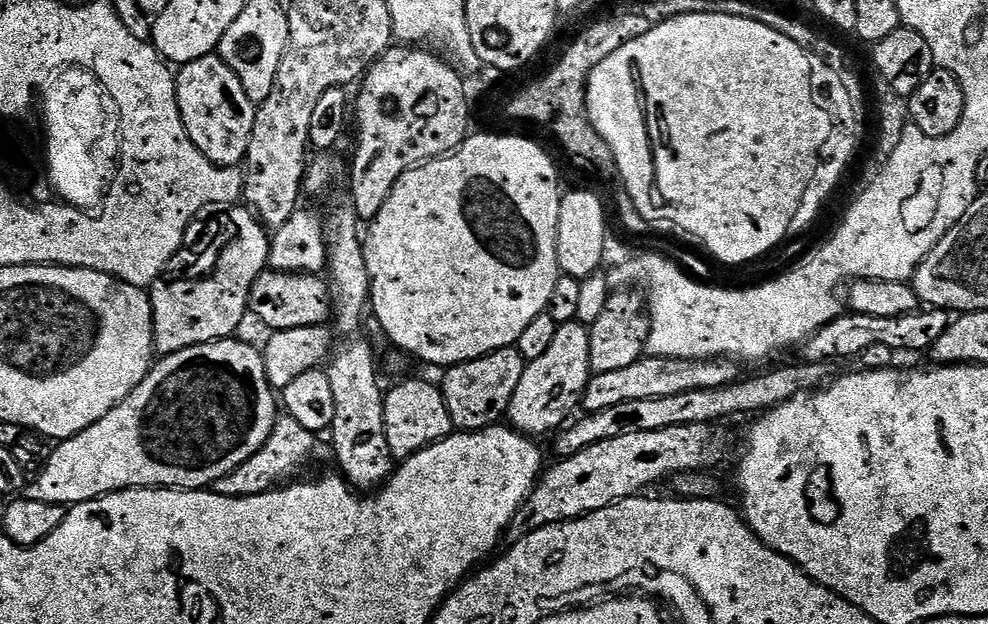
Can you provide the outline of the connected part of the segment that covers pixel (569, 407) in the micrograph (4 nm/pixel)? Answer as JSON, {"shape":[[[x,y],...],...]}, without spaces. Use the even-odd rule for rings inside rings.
{"shape":[[[579,322],[561,324],[557,327],[550,346],[546,346],[546,352],[540,358],[534,358],[525,363],[522,382],[518,382],[518,390],[514,390],[514,398],[510,398],[510,406],[506,413],[507,423],[516,431],[523,432],[529,438],[541,438],[540,436],[546,435],[547,432],[549,434],[555,433],[569,419],[567,416],[575,408],[581,407],[588,380],[594,374],[590,366],[590,338],[588,334],[589,329]]]}

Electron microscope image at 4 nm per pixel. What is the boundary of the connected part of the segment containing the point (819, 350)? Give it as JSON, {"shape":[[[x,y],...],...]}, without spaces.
{"shape":[[[917,307],[910,314],[898,314],[896,318],[874,318],[870,314],[848,312],[835,316],[817,332],[812,333],[802,345],[803,363],[822,364],[832,360],[844,360],[847,356],[858,358],[866,346],[890,346],[894,350],[906,350],[913,354],[927,353],[942,338],[950,323],[950,313],[946,308]]]}

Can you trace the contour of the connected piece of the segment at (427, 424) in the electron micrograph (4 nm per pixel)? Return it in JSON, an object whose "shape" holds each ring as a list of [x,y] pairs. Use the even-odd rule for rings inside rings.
{"shape":[[[404,380],[397,388],[387,389],[384,398],[386,442],[390,442],[390,454],[403,462],[423,448],[429,448],[440,440],[453,435],[450,410],[446,410],[443,391],[428,380]]]}

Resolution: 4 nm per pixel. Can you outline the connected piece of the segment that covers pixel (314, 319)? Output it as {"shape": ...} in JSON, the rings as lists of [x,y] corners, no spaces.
{"shape":[[[265,270],[250,286],[248,311],[272,332],[294,330],[311,324],[324,324],[333,313],[330,284],[323,275],[310,272],[273,272]]]}

